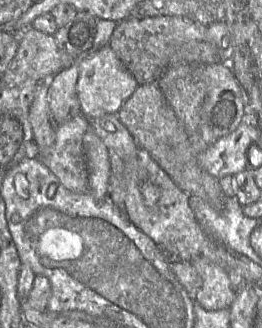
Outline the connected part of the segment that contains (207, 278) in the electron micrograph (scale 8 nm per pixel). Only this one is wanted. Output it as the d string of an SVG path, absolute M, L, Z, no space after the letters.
M205 257L194 258L191 264L202 280L195 300L208 311L229 308L236 289L230 283L227 268Z

